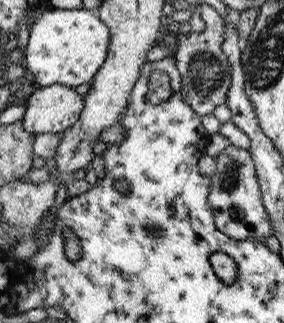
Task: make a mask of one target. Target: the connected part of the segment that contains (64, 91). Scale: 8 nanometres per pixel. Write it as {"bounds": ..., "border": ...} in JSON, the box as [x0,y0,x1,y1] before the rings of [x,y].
{"bounds":[22,84,85,136],"border":[[[62,84],[40,87],[26,99],[22,123],[34,136],[40,133],[62,134],[78,122],[84,108],[85,97],[75,88]]]}

